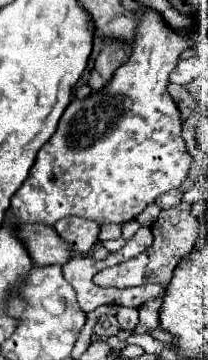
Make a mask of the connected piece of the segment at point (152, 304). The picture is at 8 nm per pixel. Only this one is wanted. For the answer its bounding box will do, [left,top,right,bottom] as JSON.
[133,299,162,334]

